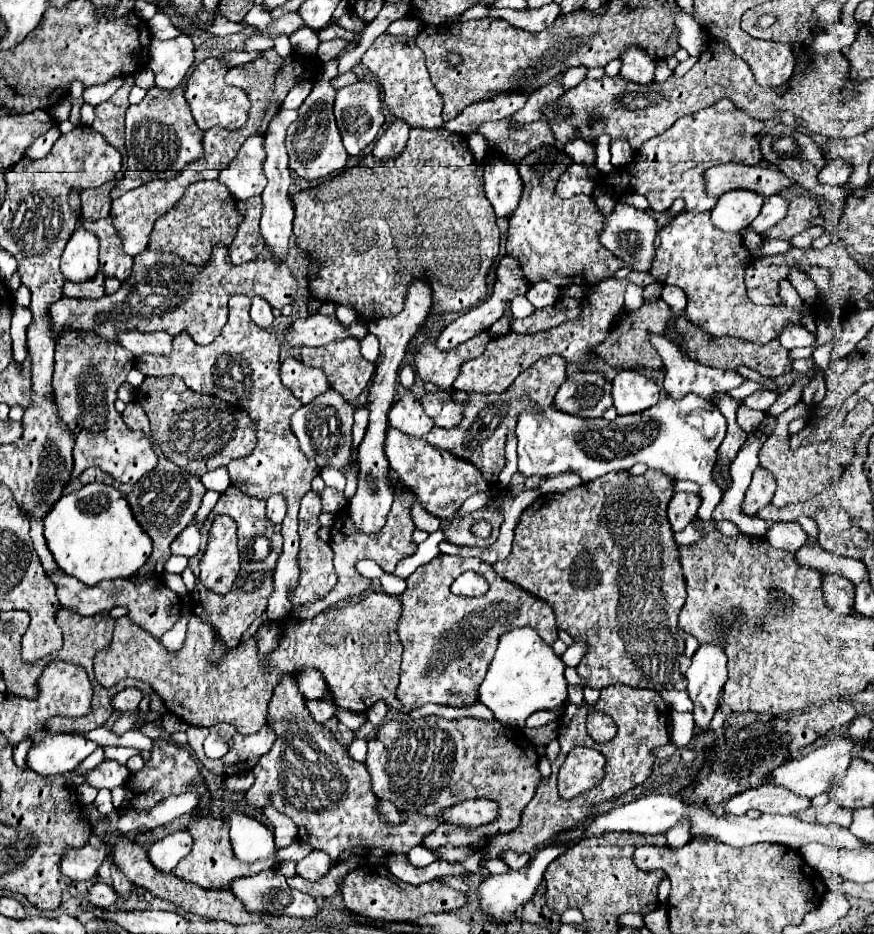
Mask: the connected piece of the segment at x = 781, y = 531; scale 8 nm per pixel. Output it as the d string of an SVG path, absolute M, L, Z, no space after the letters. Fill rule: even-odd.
M796 522L772 524L772 528L768 530L768 536L764 536L764 538L770 542L770 546L782 548L788 552L796 552L808 544L808 534Z

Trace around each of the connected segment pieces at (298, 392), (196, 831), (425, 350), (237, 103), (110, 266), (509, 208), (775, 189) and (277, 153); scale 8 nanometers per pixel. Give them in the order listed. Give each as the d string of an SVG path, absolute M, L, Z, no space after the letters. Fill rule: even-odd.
M286 358L282 362L280 374L282 374L284 386L290 388L304 406L312 404L314 398L318 398L330 390L330 384L328 384L324 372L320 372L316 368L308 368L300 360L294 360L294 358Z
M202 816L188 830L192 832L194 848L184 860L178 862L178 866L174 868L174 874L178 878L192 882L192 884L198 884L202 888L230 888L232 880L236 880L236 878L258 874L262 870L276 868L280 864L280 862L272 862L271 859L251 864L238 860L232 852L232 844L230 844L230 836L228 836L228 824L224 824L224 820L216 820L212 816Z
M432 332L416 346L414 366L424 382L434 382L440 388L450 388L458 376L460 364L464 360L478 358L486 350L492 336L488 332L480 332L478 336L450 350L440 350L436 346L436 340L438 340L438 332Z
M206 58L200 64L194 66L192 74L188 76L186 84L186 102L190 104L194 122L200 130L210 130L212 126L224 126L224 128L241 128L248 119L250 101L247 94L240 88L231 87L224 82L226 72L230 70L228 64L224 64L218 58Z
M112 216L102 218L102 220L96 220L96 222L84 222L84 220L80 218L82 226L88 228L90 232L96 232L98 238L100 238L100 270L103 271L107 277L118 278L118 280L122 282L122 280L126 280L126 278L130 276L130 272L132 272L132 256L128 256L128 254L124 252L124 248L122 248L122 238L120 238L116 226L112 224L112 220L114 220Z
M504 156L490 158L484 168L484 190L494 206L496 218L510 218L522 196L522 180L516 164Z
M728 162L706 172L706 192L710 196L722 196L730 190L752 190L768 198L774 194L782 194L790 186L794 186L794 180L776 168L770 170Z
M280 108L278 114L270 120L270 126L264 134L264 140L266 140L266 152L268 152L268 158L264 162L264 172L266 172L266 178L268 178L268 186L262 194L262 200L264 200L264 212L262 212L262 220L260 220L260 232L266 240L266 244L272 248L274 256L278 258L278 262L284 262L284 256L288 252L288 238L292 234L292 220L294 220L294 208L292 208L292 200L288 196L288 188L290 188L290 168L288 168L288 154L286 154L286 148L284 148L284 138L286 138L286 130L288 126L298 118L298 112L296 110L284 110Z

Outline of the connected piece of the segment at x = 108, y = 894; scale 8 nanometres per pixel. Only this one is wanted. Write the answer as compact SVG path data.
M96 882L88 890L88 900L96 908L110 908L116 902L116 892L114 892L114 888L106 886L104 882Z

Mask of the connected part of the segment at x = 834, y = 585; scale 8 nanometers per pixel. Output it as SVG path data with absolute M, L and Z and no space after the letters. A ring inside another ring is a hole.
M826 574L824 582L824 596L826 602L838 612L838 614L852 614L854 610L854 584L838 574Z

